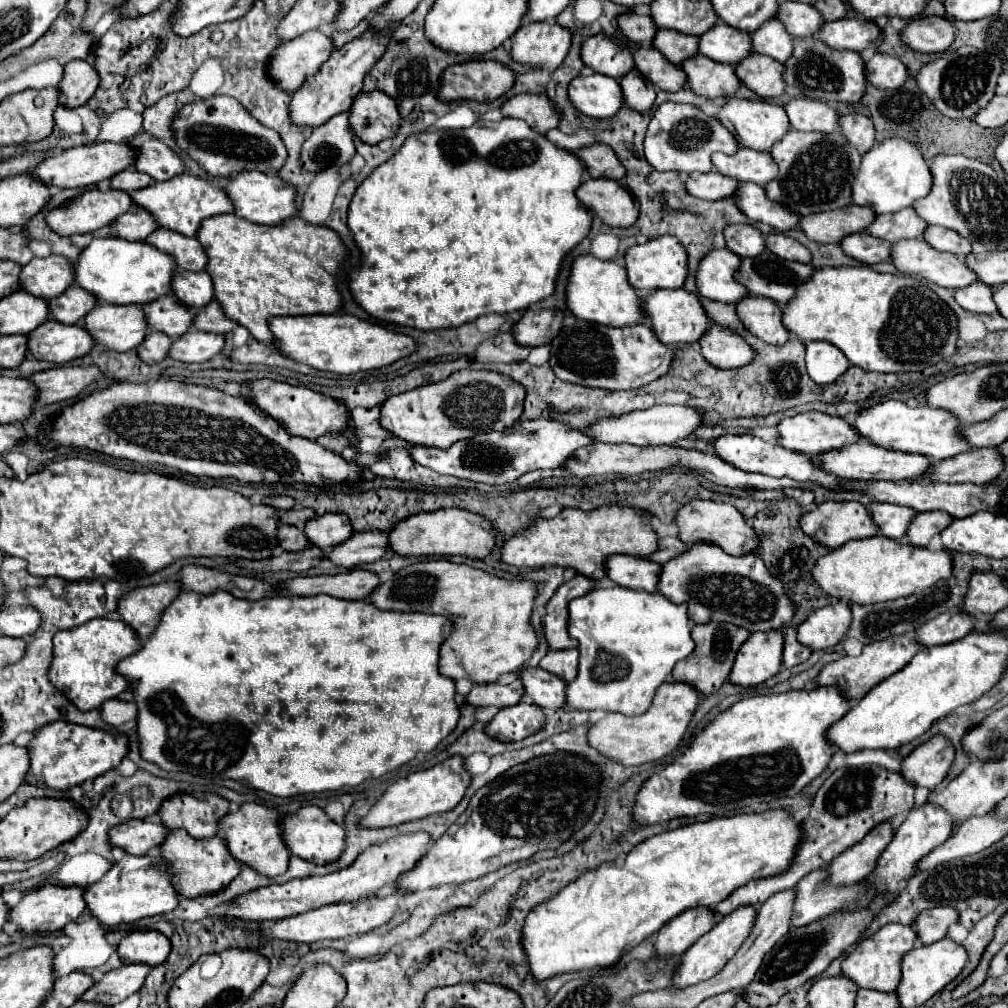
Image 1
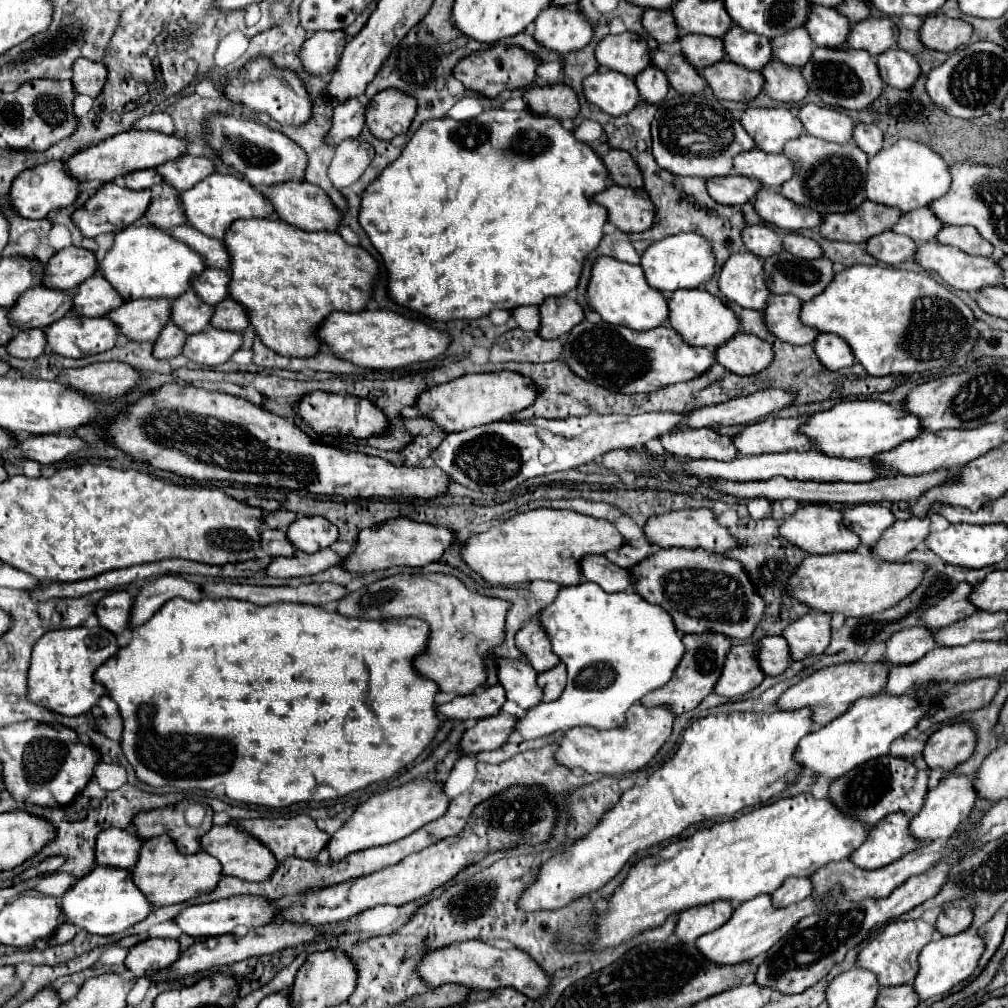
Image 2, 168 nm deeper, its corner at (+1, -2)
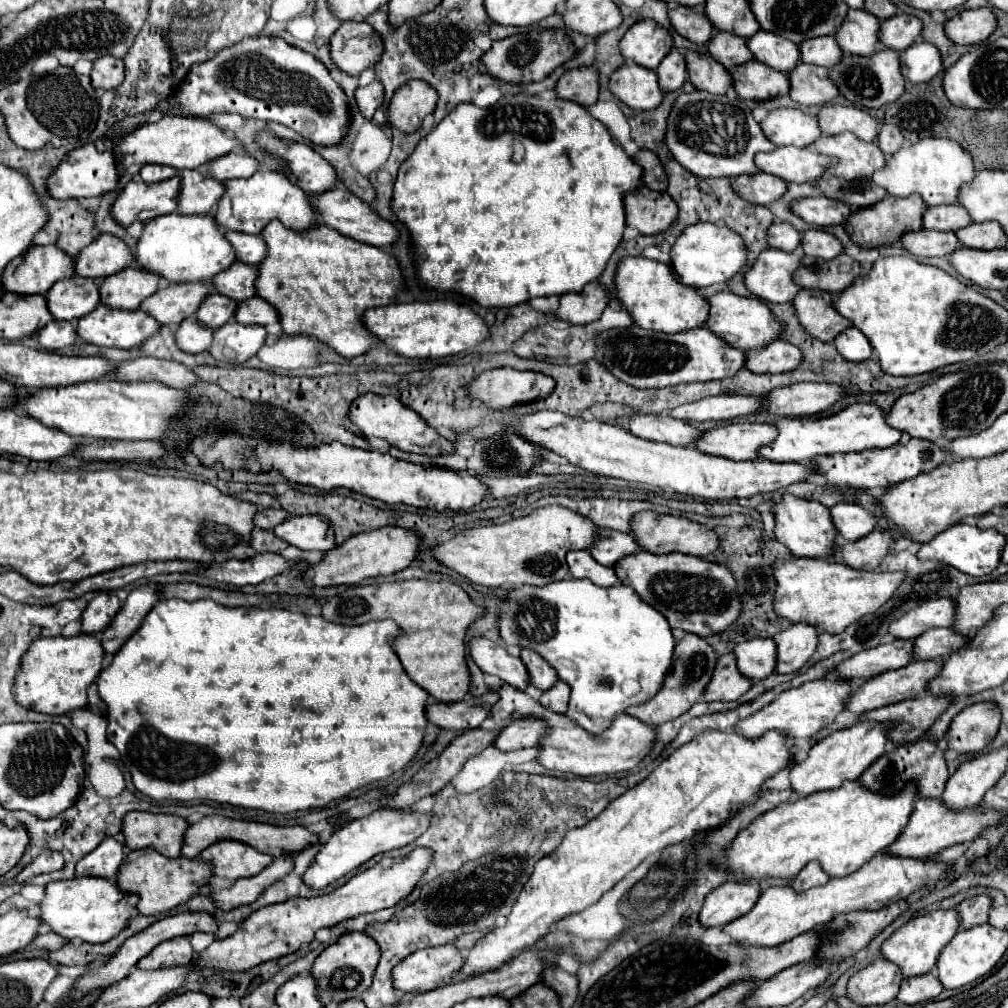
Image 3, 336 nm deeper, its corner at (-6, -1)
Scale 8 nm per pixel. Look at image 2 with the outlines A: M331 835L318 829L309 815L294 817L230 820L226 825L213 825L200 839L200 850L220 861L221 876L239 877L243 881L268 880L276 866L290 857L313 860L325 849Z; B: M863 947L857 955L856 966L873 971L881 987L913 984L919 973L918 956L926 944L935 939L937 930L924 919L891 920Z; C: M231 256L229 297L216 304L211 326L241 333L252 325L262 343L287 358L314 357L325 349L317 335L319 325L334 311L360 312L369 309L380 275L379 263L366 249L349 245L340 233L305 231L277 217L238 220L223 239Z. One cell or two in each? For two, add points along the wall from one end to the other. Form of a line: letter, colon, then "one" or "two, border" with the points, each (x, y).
A: two, border (229, 823), (236, 825), (244, 832), (258, 839), (269, 850), (278, 864)
B: one
C: two, border (229, 297), (237, 300), (247, 310), (251, 324)

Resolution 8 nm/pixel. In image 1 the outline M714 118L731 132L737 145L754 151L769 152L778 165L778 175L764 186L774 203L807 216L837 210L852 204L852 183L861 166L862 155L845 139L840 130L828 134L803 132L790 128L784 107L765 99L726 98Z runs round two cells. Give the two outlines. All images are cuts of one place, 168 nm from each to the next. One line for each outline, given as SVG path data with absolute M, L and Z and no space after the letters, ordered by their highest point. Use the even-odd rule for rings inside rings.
M735 95L731 96L726 98L726 103L721 106L717 114L714 114L714 118L731 132L739 148L754 149L754 151L770 151L770 147L778 143L790 129L789 118L784 107L769 103L765 99L749 101L749 99L737 98Z
M790 128L768 152L778 165L778 175L764 186L768 198L774 203L780 203L799 216L852 204L852 183L861 166L862 155L840 130L820 134Z

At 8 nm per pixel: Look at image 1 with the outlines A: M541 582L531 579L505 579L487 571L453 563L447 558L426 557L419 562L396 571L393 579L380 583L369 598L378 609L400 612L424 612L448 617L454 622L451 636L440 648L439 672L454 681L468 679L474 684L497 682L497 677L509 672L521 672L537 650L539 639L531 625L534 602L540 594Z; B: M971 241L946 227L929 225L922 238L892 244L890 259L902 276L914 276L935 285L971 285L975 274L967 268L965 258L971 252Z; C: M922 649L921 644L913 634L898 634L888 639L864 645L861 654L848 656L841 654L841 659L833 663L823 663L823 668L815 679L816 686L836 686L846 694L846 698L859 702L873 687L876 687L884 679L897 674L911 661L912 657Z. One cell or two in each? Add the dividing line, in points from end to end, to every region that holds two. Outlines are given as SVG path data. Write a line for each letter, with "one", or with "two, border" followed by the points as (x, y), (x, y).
A: one
B: two, border (921, 238), (938, 250), (953, 252), (964, 258)
C: one

